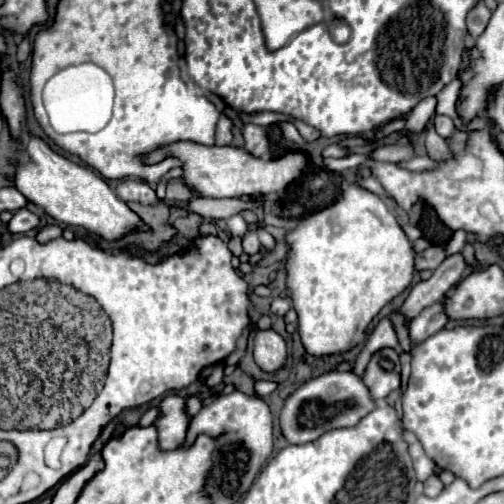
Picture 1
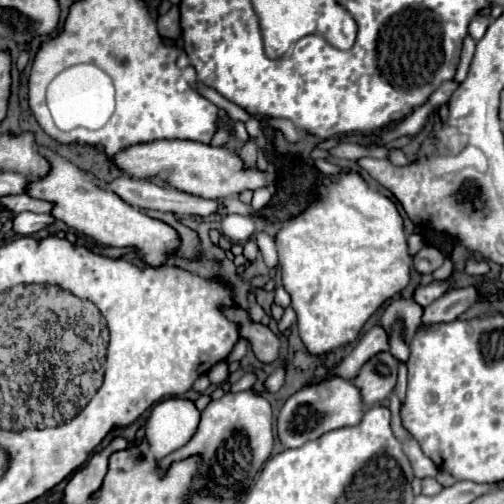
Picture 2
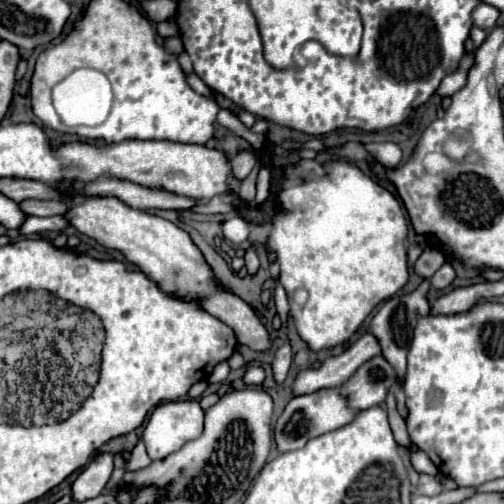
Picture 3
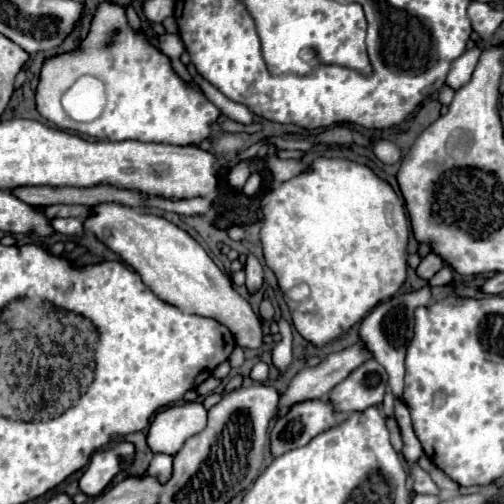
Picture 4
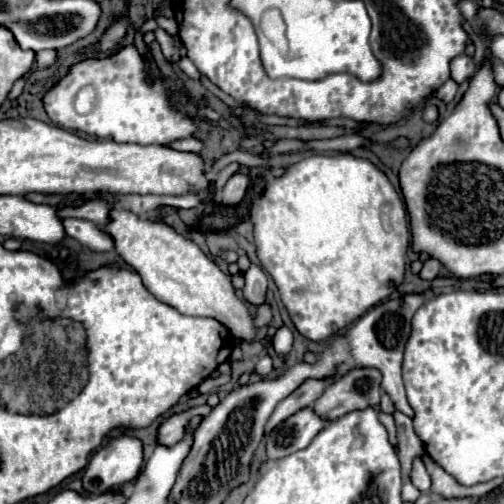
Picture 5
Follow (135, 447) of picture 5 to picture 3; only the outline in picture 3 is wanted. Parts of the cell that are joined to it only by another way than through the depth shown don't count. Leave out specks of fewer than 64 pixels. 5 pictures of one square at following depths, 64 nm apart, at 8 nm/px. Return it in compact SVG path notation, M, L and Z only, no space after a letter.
M110 453L96 454L92 462L80 472L72 484L74 500L88 500L102 494L108 478L114 470L114 456Z

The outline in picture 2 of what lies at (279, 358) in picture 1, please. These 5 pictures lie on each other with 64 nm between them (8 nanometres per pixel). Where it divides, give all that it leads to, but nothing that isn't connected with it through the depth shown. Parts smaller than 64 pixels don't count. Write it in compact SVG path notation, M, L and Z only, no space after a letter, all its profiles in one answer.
M228 306L222 312L232 324L238 326L240 338L246 338L250 342L250 346L260 362L272 362L278 358L280 342L278 342L278 336L268 326L264 326L260 322L252 322L248 312L240 306Z

